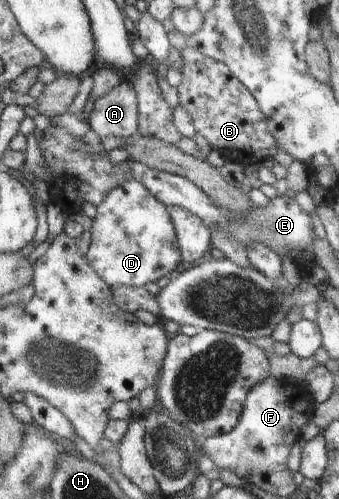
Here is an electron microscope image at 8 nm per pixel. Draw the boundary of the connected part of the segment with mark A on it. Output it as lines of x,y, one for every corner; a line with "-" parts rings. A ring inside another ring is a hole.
127,80
104,93
94,101
88,122
99,136
121,136
129,138
136,135
139,127
137,94

